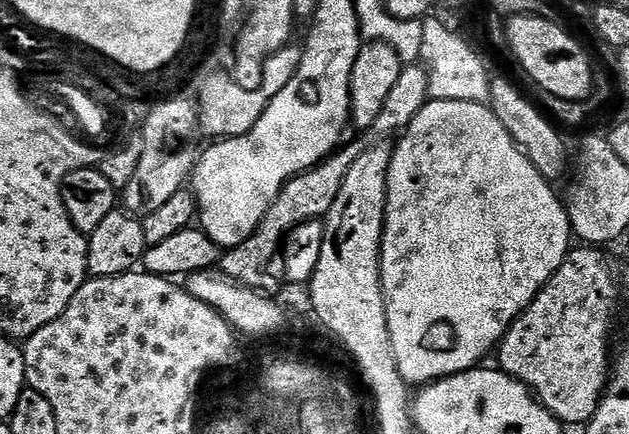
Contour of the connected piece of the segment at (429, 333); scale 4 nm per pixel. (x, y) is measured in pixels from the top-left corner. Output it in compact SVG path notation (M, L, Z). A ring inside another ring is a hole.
M437 100L427 101L426 106L419 112L417 116L406 125L405 130L401 131L399 142L394 146L394 155L392 156L392 164L388 168L388 192L386 193L386 230L382 233L382 295L384 296L384 304L386 305L386 319L388 320L388 332L392 340L392 352L396 356L396 364L400 368L400 376L407 384L429 384L437 382L440 378L447 378L453 374L459 374L465 370L473 370L479 365L478 362L486 353L493 351L501 342L502 338L508 332L508 328L515 322L519 316L528 308L528 304L532 304L532 300L536 300L536 296L544 288L544 284L548 284L548 280L552 280L552 276L560 268L560 264L564 264L567 254L572 249L572 231L570 228L570 217L566 211L565 201L553 190L551 183L538 171L538 169L530 163L530 158L526 155L526 151L521 146L514 143L514 138L504 128L504 124L500 124L500 120L495 116L494 111L489 105L481 102L439 102Z

